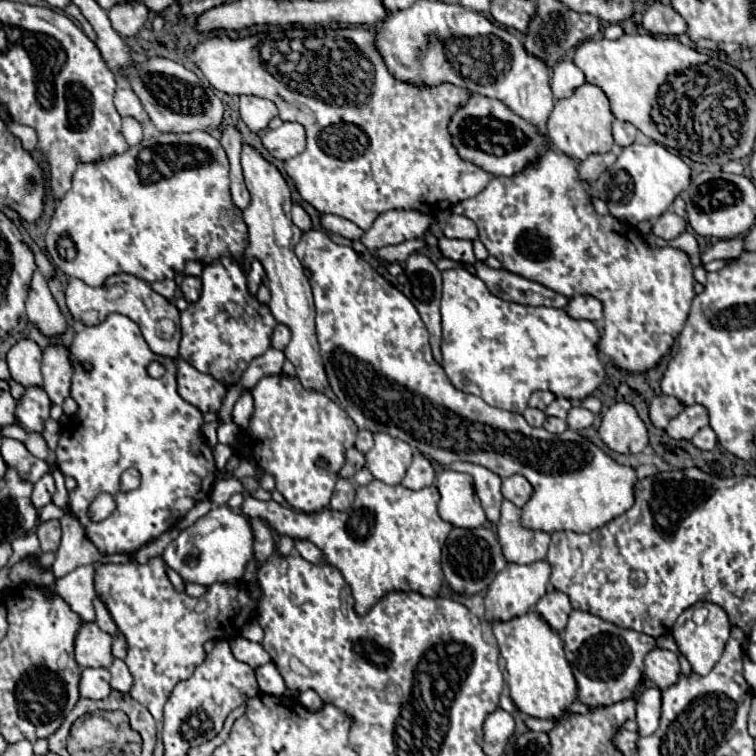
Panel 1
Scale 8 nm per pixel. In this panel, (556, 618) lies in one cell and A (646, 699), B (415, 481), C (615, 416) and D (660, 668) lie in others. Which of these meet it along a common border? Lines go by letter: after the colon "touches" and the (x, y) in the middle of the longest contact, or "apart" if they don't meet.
A: apart
B: apart
C: apart
D: apart

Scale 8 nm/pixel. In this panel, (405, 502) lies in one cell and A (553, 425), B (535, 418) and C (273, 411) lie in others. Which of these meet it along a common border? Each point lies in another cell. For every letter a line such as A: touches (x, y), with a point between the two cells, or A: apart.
A: apart
B: apart
C: touches (305, 512)

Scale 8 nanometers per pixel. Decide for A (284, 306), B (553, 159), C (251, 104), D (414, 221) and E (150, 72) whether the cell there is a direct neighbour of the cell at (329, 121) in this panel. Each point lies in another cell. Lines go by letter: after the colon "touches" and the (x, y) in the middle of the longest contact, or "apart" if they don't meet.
A: touches (285, 175)
B: touches (475, 195)
C: touches (265, 98)
D: touches (399, 208)
E: touches (212, 86)

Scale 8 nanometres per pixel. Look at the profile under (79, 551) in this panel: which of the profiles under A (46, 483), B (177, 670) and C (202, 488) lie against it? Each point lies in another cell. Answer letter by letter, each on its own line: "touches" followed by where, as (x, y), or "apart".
A: apart
B: touches (114, 562)
C: touches (91, 540)

